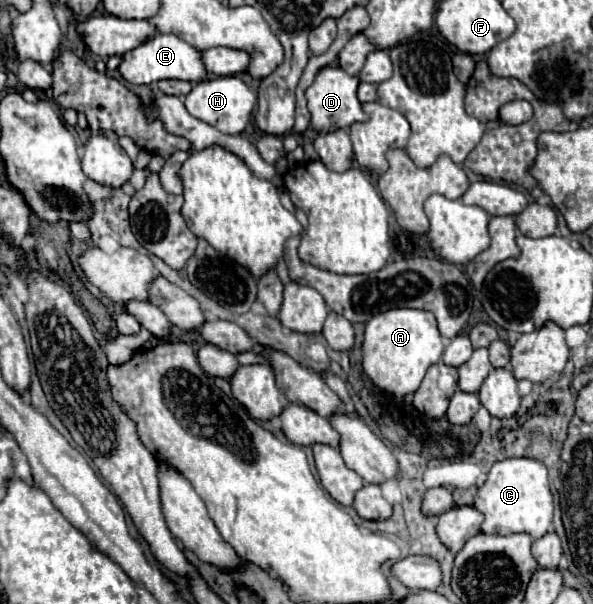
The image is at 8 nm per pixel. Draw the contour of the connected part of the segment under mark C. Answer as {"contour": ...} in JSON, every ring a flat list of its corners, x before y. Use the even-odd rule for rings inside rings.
{"contour":[[504,459,492,465,486,483,478,489,474,507,484,515,482,531,488,535,528,533,540,539,552,525,552,493,548,485,548,471,536,459]]}

